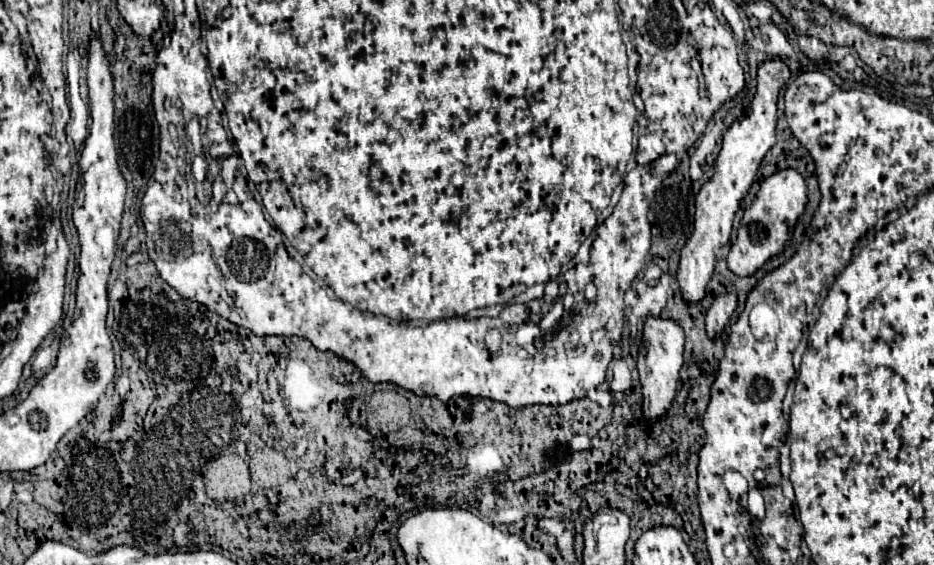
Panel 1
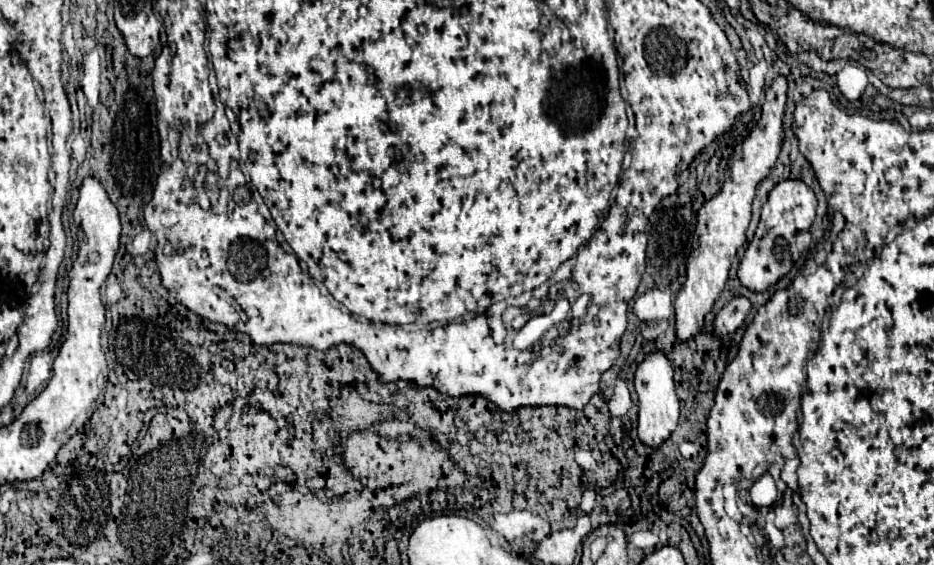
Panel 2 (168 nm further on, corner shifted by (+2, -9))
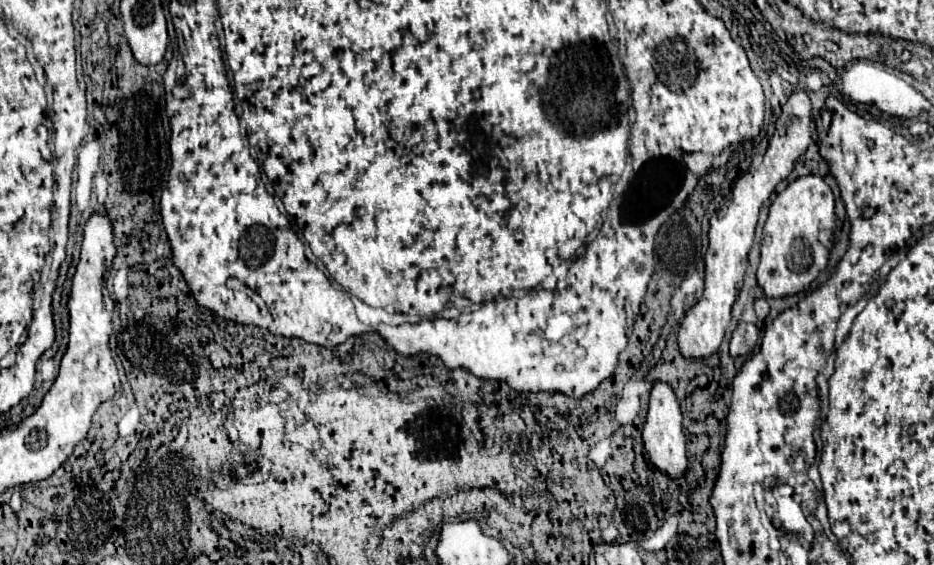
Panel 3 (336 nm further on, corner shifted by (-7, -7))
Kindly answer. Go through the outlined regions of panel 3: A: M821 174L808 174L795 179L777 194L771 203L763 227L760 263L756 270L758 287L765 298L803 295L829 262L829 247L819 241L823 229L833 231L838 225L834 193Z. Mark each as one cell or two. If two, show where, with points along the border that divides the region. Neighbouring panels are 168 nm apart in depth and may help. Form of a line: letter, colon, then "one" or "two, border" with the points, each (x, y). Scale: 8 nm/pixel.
A: one

